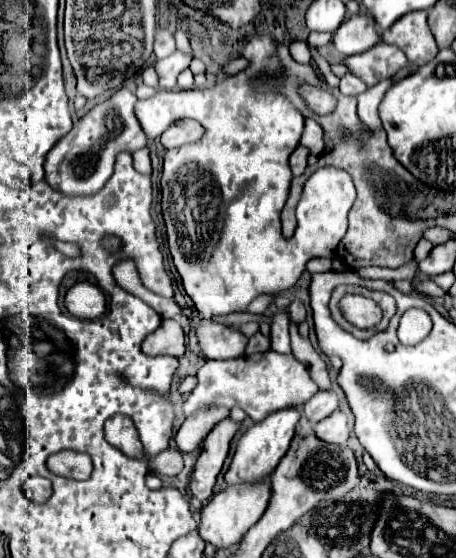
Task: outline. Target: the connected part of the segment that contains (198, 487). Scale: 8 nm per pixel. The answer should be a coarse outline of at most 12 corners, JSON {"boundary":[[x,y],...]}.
{"boundary":[[224,418],[204,438],[190,476],[200,502],[212,496],[242,422]]}

